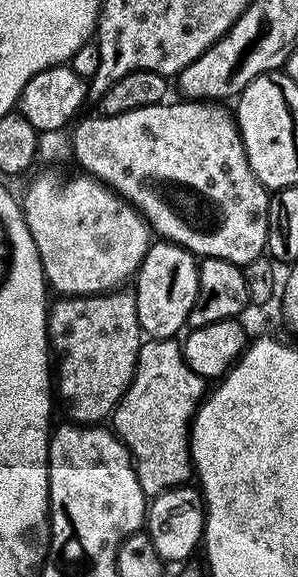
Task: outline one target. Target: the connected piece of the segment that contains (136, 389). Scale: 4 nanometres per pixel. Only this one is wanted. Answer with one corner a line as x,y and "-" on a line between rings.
151,338
140,347
135,376
131,379
131,384
119,399
119,405
114,411
119,415
119,425
115,428
123,428
122,434
118,436
119,439
122,440
124,436
127,436
127,439
123,441
124,444
131,440
127,449
131,451
132,456
139,452
138,456
133,458
135,472
139,476
143,491
148,494
158,494
166,489
186,485
193,476
189,429
195,410
205,396
205,387
203,388
205,380
187,365
182,347
175,343
176,341
171,338

